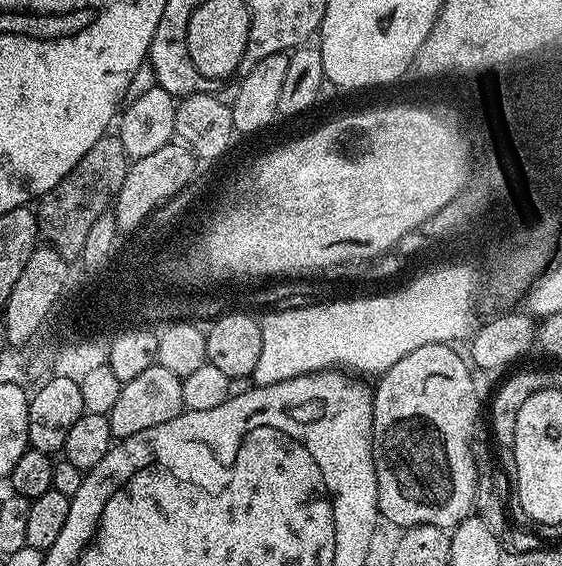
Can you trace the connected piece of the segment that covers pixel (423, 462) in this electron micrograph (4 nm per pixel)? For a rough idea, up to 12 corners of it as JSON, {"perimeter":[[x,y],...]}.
{"perimeter":[[416,347],[373,390],[378,512],[449,531],[480,493],[463,354]]}

